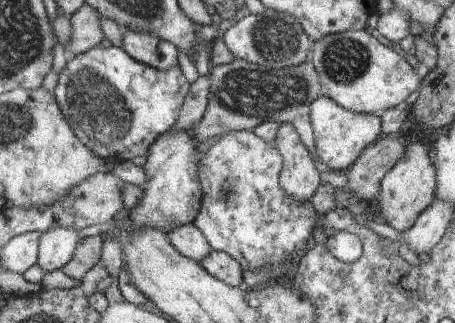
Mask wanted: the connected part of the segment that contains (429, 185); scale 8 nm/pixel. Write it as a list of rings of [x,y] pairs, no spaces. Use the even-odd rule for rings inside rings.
[[[423,142],[407,144],[406,157],[398,163],[382,179],[379,191],[375,196],[379,205],[379,216],[385,220],[389,228],[402,233],[411,229],[417,221],[419,214],[430,206],[437,186],[437,172],[429,159],[429,150]]]

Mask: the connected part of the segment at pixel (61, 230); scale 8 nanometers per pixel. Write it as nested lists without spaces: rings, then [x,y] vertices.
[[[59,226],[41,231],[40,252],[37,254],[37,265],[46,274],[63,268],[71,262],[81,244],[79,230],[69,226]]]

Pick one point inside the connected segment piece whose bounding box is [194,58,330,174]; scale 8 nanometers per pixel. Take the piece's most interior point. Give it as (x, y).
(244, 96)

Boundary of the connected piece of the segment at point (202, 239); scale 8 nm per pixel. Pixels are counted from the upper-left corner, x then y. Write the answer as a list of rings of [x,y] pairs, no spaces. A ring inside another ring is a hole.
[[[194,223],[179,226],[168,238],[180,254],[195,262],[202,263],[214,251],[205,234]]]

